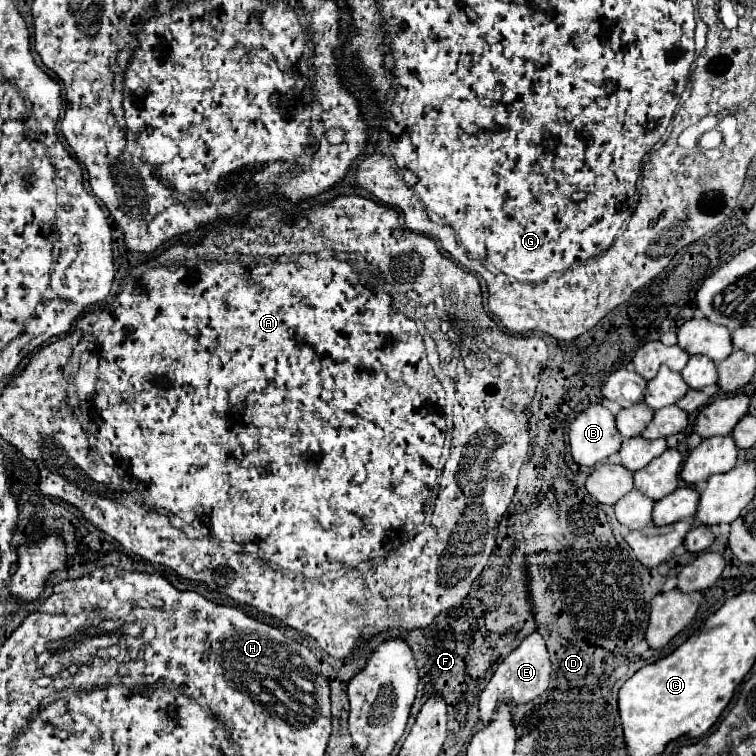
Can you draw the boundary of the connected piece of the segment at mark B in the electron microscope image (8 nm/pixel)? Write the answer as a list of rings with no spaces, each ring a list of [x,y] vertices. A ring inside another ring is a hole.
[[[601,404],[589,406],[569,424],[571,456],[581,466],[595,466],[619,452],[621,436],[615,428],[615,416]]]

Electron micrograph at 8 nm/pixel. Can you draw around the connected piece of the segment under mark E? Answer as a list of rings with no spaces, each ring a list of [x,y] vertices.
[[[533,632],[499,664],[499,668],[491,676],[489,684],[481,692],[481,696],[479,696],[479,720],[483,724],[489,724],[501,702],[511,702],[515,706],[531,702],[533,698],[537,698],[541,692],[547,690],[549,674],[551,674],[551,660],[549,660],[549,652],[545,648],[545,640],[541,638],[539,632]]]

